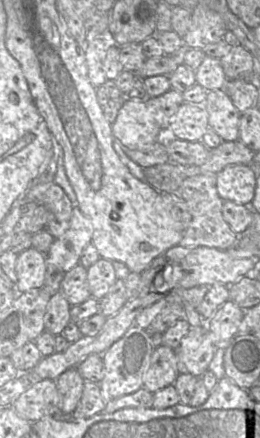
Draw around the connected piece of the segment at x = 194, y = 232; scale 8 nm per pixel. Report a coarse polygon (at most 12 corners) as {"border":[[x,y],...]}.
{"border":[[216,174],[186,178],[174,193],[192,219],[182,247],[229,249]]}

